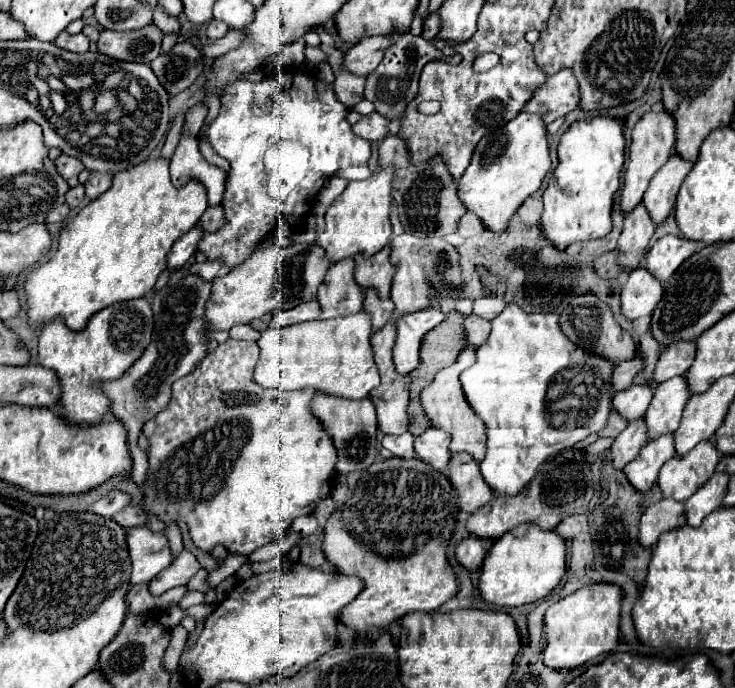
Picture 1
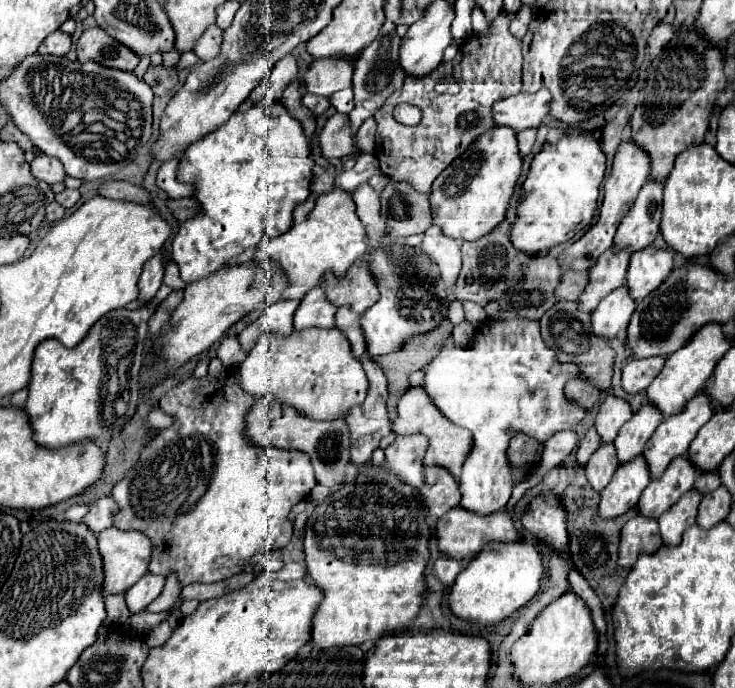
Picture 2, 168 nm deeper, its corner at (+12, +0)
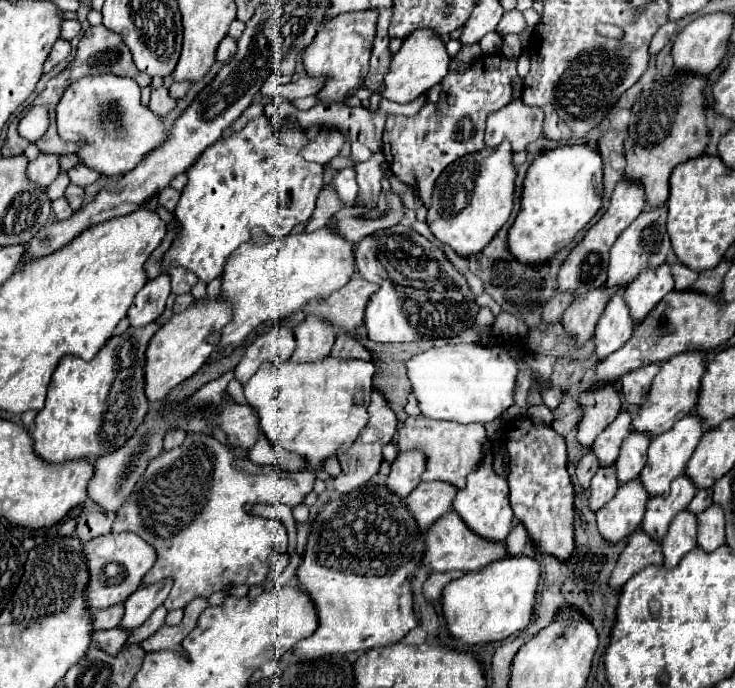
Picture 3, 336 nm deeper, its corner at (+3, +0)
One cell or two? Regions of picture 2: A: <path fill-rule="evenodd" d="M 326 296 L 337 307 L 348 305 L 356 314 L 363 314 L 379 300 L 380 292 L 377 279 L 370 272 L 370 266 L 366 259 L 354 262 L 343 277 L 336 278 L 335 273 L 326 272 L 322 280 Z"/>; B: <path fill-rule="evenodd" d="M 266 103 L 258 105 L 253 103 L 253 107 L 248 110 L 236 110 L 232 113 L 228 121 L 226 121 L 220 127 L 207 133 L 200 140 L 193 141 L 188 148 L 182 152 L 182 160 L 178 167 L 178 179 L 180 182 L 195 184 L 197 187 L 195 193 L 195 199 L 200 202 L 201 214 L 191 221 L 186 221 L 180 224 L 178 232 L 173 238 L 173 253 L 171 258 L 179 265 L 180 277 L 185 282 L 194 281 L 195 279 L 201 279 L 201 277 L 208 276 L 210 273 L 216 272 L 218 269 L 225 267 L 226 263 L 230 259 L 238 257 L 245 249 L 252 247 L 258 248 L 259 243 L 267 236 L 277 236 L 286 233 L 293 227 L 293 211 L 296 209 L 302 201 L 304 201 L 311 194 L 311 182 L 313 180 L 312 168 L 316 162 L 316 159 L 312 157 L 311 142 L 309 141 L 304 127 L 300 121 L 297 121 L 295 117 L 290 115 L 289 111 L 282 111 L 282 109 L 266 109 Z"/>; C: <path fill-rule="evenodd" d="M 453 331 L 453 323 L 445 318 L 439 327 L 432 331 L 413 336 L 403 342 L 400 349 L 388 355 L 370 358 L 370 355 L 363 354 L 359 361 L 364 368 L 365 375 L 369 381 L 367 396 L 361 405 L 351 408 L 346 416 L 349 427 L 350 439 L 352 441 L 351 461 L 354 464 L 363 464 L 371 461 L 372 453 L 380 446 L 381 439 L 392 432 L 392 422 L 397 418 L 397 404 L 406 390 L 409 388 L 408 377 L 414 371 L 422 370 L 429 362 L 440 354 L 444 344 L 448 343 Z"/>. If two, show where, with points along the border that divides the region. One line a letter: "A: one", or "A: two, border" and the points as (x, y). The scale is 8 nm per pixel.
A: one
B: one
C: two, border (373, 358), (387, 380), (386, 414), (391, 422)

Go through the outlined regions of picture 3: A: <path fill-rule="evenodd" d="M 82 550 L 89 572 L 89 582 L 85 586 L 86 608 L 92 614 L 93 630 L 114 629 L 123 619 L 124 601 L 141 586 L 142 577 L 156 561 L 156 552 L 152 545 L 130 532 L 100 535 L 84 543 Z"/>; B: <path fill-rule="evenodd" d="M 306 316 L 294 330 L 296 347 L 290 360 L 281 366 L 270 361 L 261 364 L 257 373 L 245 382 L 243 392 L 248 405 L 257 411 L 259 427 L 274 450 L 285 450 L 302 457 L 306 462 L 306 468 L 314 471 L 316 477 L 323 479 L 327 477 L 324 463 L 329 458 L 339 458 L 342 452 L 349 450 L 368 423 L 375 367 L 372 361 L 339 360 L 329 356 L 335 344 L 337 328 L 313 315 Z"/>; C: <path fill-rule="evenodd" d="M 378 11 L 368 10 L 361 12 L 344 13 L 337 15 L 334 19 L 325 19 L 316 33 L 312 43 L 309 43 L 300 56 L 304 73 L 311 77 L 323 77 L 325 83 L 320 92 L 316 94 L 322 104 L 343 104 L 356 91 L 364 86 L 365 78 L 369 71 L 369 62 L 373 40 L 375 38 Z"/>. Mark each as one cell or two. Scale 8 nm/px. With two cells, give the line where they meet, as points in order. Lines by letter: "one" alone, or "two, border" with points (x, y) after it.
A: two, border (123, 603), (119, 602), (104, 609), (95, 609), (91, 613)
B: two, border (328, 356), (316, 361), (289, 360)
C: one

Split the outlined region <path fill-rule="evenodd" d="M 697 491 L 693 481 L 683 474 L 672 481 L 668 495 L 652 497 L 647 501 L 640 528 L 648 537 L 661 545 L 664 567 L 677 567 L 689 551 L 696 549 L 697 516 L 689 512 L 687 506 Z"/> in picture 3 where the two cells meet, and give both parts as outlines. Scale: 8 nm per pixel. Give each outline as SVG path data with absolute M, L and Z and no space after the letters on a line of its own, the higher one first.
M687 475L677 477L672 481L668 495L652 497L647 501L640 528L653 541L661 544L674 517L687 510L697 491Z
M681 511L674 517L661 545L663 566L675 568L697 545L697 516Z

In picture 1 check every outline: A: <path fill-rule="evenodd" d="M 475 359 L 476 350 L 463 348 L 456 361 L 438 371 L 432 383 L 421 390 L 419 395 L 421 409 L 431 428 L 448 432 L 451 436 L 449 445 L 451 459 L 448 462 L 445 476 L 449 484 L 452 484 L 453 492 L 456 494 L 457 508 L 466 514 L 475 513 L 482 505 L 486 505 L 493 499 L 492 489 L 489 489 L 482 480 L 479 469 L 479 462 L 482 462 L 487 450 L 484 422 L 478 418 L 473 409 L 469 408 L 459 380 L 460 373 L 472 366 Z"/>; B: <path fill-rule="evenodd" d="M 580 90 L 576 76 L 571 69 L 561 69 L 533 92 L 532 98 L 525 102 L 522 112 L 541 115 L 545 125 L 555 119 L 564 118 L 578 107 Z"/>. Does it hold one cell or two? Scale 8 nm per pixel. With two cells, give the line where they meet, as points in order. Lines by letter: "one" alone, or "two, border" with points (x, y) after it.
A: two, border (451, 454), (463, 451), (479, 461)
B: one

